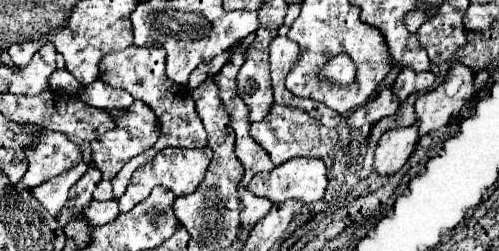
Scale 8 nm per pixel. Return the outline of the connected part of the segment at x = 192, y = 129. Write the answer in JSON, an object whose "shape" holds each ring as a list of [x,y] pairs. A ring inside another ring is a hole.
{"shape":[[[131,44],[129,48],[125,48],[121,52],[111,52],[111,54],[103,56],[103,60],[99,62],[99,78],[103,82],[107,82],[113,88],[127,90],[133,98],[139,98],[145,104],[149,104],[151,110],[155,112],[157,120],[161,122],[161,136],[159,136],[159,140],[149,150],[141,152],[131,162],[127,162],[121,168],[121,172],[111,180],[115,194],[123,194],[125,192],[125,186],[131,180],[131,174],[139,166],[147,164],[159,150],[163,150],[167,146],[199,148],[199,146],[205,146],[207,144],[205,128],[203,128],[199,116],[195,116],[195,104],[187,96],[187,86],[181,86],[181,84],[175,84],[175,82],[167,80],[167,74],[165,74],[165,58],[167,58],[167,52],[163,48],[135,46],[135,44]]]}

